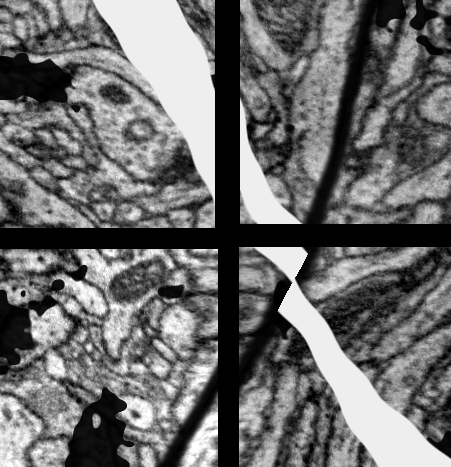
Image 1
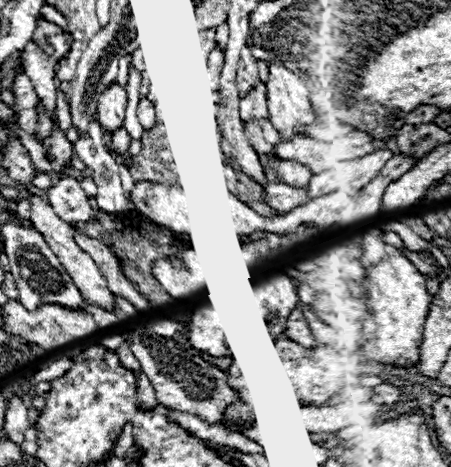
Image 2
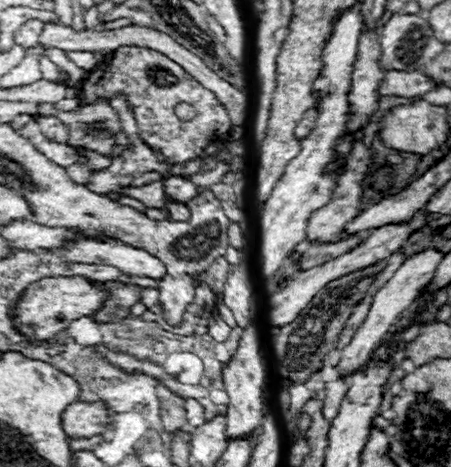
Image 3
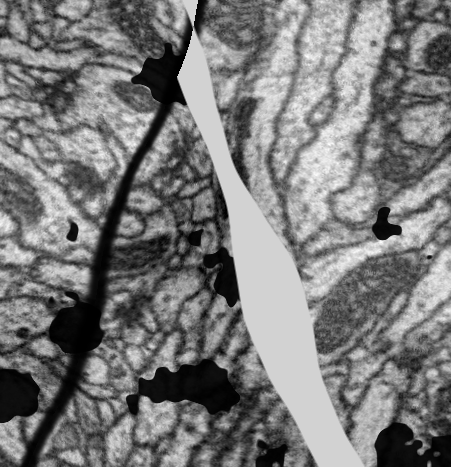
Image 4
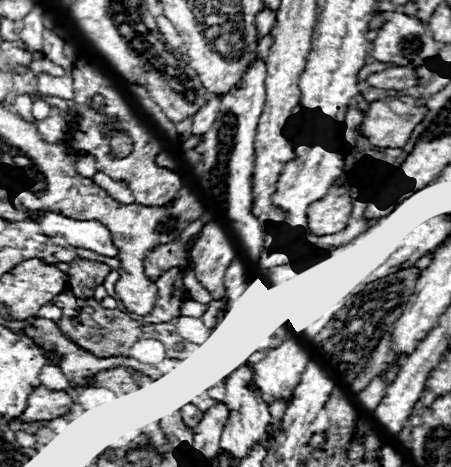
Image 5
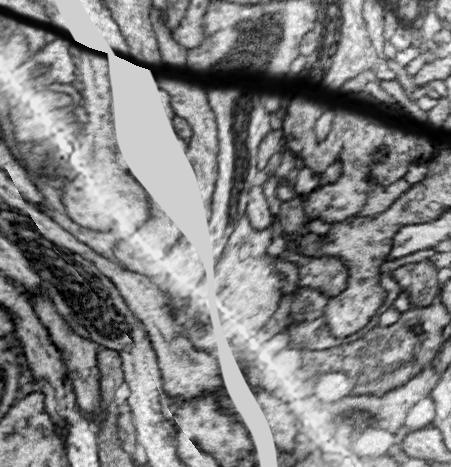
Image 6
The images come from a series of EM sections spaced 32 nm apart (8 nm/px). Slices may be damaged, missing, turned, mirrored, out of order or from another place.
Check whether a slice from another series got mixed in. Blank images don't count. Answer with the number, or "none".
2

